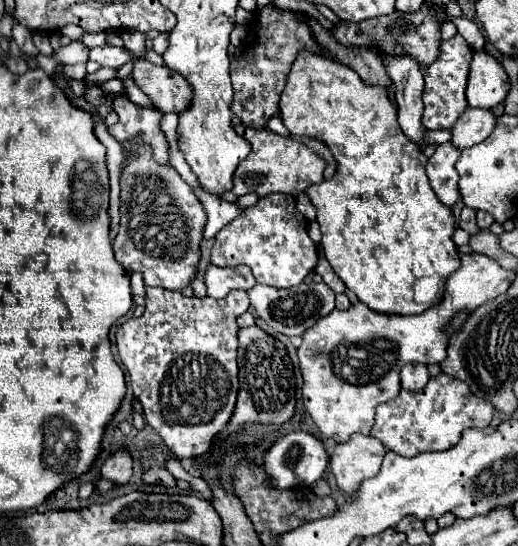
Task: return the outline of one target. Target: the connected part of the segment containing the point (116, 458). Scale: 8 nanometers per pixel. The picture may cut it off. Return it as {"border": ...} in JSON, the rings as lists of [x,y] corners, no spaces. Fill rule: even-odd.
{"border":[[[122,449],[122,451],[116,451],[114,455],[110,455],[106,459],[106,463],[102,465],[102,477],[112,479],[118,485],[124,485],[132,477],[132,455],[130,455],[130,451]]]}

